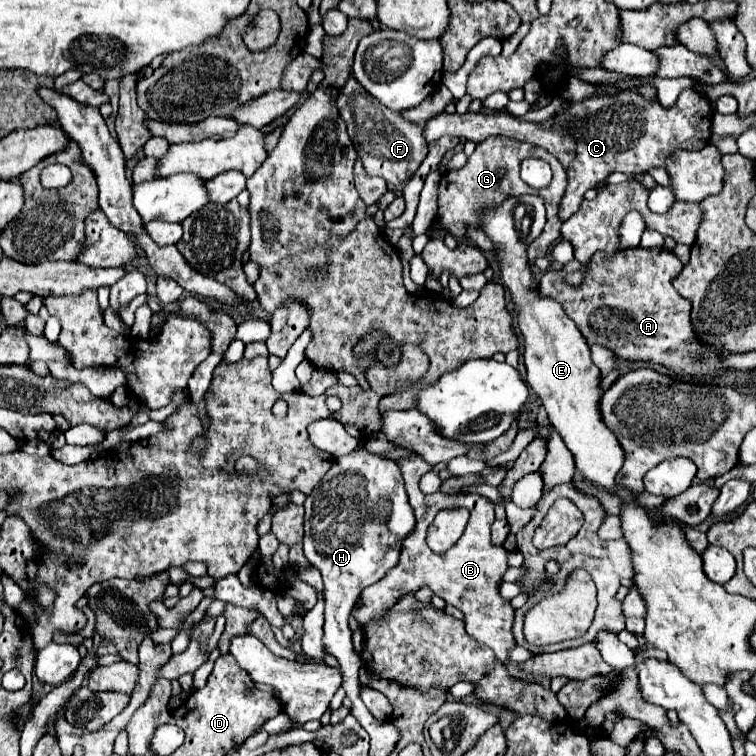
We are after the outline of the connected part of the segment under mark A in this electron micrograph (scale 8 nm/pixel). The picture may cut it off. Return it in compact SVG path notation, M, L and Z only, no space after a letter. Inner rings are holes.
M637 247L613 255L599 251L587 265L571 261L561 271L547 271L539 281L539 293L543 293L543 297L555 297L555 301L563 305L563 311L575 321L589 345L599 343L621 359L659 363L675 373L711 375L721 371L723 365L719 353L695 337L689 317L691 303L671 285L681 269L683 263L665 247ZM581 267L587 269L583 285L567 285L563 275ZM699 355L705 357L703 363L695 363Z

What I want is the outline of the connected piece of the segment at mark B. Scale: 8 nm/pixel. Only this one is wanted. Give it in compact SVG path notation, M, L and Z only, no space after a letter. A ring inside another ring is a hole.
M409 455L409 457L397 459L395 463L401 469L405 489L409 495L409 503L417 517L417 525L415 525L415 531L403 541L399 565L395 569L391 569L381 581L363 589L363 593L359 595L361 607L353 613L355 621L359 623L359 627L365 627L367 623L381 619L391 609L391 605L395 605L405 595L415 595L421 587L431 587L431 591L435 595L439 595L445 603L449 603L465 613L465 629L469 631L469 635L477 641L485 643L487 647L491 647L501 663L507 663L507 653L511 647L515 647L515 637L509 631L509 619L513 619L515 611L509 605L509 601L505 601L499 595L501 575L507 571L507 551L503 547L491 545L490 533L491 525L495 521L495 505L487 499L481 499L483 495L475 495L475 493L469 493L469 495L445 495L445 493L425 495L421 489L417 489L417 483L419 483L421 475L429 471L429 469L421 471L421 467L427 467L427 461L423 461L423 457L419 457L419 455ZM433 497L457 497L457 499L455 501L433 501ZM447 507L449 509L467 507L471 511L467 531L455 543L455 547L451 547L449 551L433 553L425 541L427 527L431 525L431 519L435 519L435 509L447 509Z

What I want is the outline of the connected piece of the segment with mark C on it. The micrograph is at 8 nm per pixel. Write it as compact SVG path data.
M687 89L679 95L673 107L663 107L659 101L647 101L639 93L623 91L615 95L591 95L583 101L571 101L563 113L553 115L543 123L529 123L501 113L439 113L425 123L427 143L437 141L441 135L467 137L469 141L485 141L491 135L501 135L531 145L543 147L555 155L567 169L567 189L559 203L559 221L567 221L581 205L583 193L597 187L613 171L647 173L651 167L665 167L665 159L675 149L699 151L711 139L713 107L705 95Z

